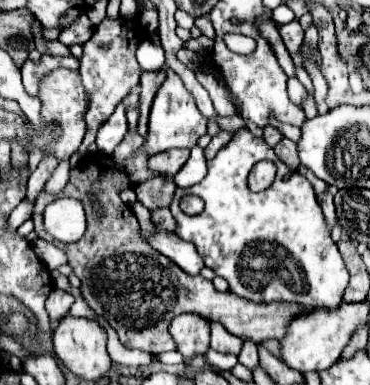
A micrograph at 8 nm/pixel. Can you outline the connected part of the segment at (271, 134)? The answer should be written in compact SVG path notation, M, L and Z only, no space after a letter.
M268 125L268 127L264 127L264 129L262 129L262 137L264 137L264 141L266 141L270 147L276 147L276 145L278 145L278 141L282 139L282 133L280 133L276 127Z

